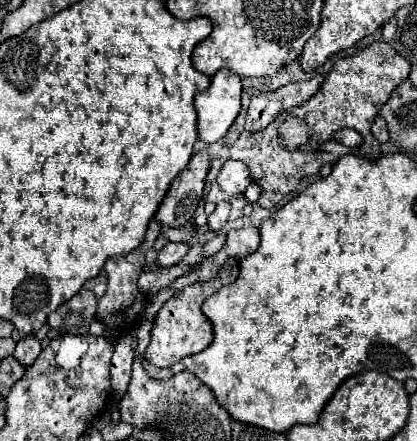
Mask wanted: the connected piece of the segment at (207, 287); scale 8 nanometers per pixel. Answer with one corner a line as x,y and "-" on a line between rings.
227,260
225,266
221,268
221,272
213,280
195,282
195,284
179,290
171,300
167,300
163,304
163,308
159,310
155,322
153,322
151,342
149,342
147,350
145,350
145,360
151,362
153,366
169,368
171,364
183,360
185,356
193,356
193,354
201,352
207,344
211,344
213,330
211,330
211,322
201,312
201,304
205,302
205,298
215,294
219,288
233,284
237,280
237,276
239,276
237,260

